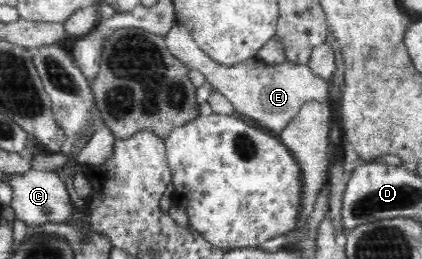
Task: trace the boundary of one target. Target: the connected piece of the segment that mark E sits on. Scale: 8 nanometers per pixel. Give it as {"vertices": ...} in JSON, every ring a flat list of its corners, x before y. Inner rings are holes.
{"vertices":[[176,24,166,34,167,48,176,56,177,59,183,61,190,69,199,70,209,84,212,84,214,90,220,92,229,102,235,107,235,111,238,116,242,116,243,119,248,120,250,123,256,124,266,132,271,132,278,135,289,121,299,113,301,105,309,101,323,102,328,96,329,83,328,80,319,77,315,74,308,64,293,64,289,62,283,62,283,64,266,64,264,61,257,59,256,57,249,58,248,60,237,63,236,65,224,65,219,64,216,60,213,60,204,50,199,48,199,45,195,42,191,31,184,26]]}

